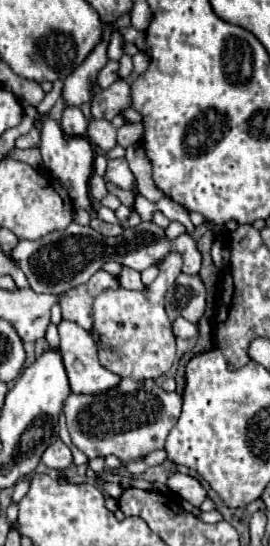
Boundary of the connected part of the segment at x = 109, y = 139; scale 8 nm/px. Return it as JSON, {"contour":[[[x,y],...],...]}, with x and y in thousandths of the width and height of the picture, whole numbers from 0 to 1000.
{"contour":[[[341,218],[333,229],[326,229],[319,247],[378,277],[407,277],[407,273],[430,269],[430,236],[393,218]]]}

